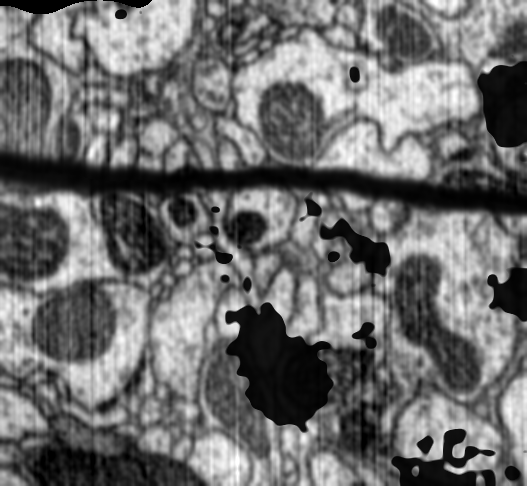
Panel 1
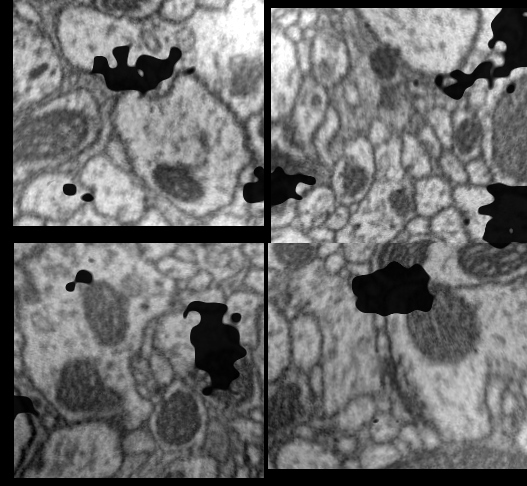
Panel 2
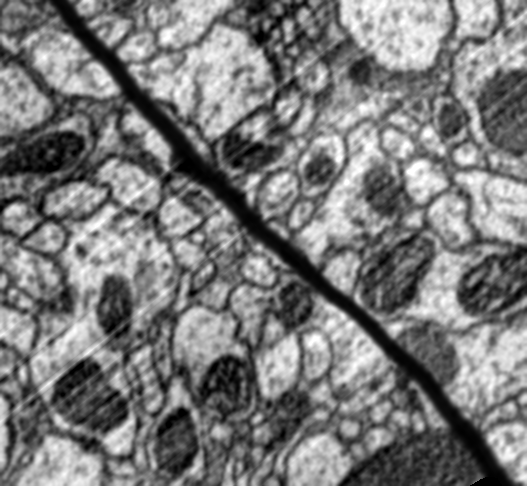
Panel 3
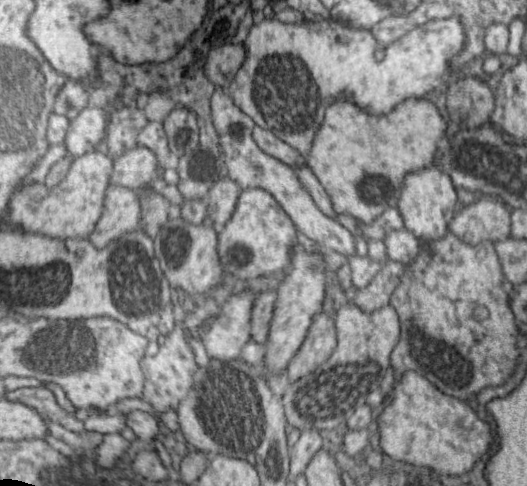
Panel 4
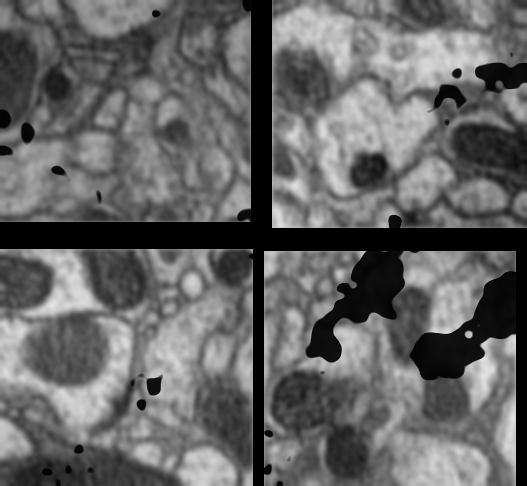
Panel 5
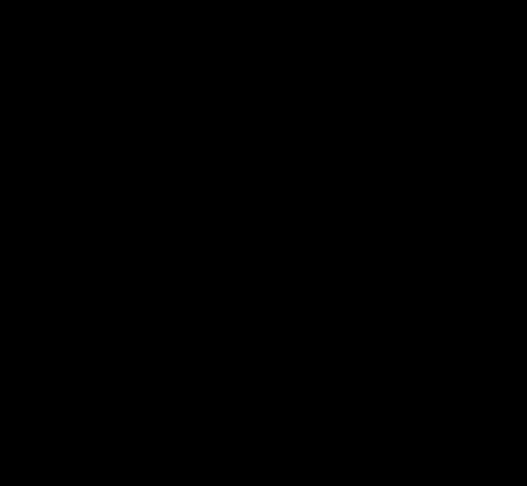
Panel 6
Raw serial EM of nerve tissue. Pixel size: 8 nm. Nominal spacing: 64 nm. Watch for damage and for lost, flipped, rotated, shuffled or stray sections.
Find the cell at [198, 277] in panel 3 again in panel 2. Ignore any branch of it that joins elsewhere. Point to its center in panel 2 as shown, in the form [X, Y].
[199, 283]

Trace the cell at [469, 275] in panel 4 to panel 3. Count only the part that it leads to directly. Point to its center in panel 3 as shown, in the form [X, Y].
[120, 280]

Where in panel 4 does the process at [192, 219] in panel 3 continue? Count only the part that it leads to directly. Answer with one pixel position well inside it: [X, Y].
[401, 246]

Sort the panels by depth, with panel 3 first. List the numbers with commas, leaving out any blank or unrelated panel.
3, 2, 5, 1, 4

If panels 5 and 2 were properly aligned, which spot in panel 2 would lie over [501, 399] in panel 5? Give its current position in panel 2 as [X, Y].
[24, 387]

